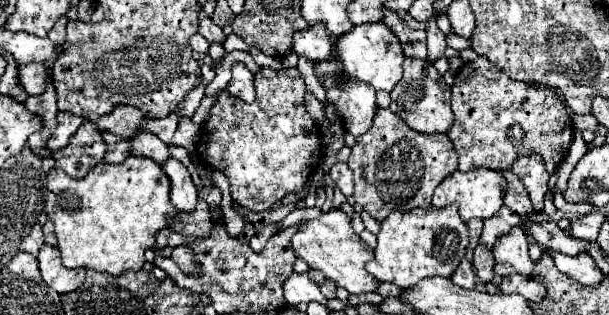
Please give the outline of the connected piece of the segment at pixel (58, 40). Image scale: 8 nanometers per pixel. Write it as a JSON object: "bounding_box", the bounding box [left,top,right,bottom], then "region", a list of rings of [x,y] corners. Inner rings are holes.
{"bounding_box":[49,16,67,46],"region":[[[61,16],[61,20],[51,28],[51,32],[49,32],[49,40],[53,40],[55,42],[55,46],[59,44],[63,44],[65,42],[65,22],[67,22],[67,18],[65,16]]]}

